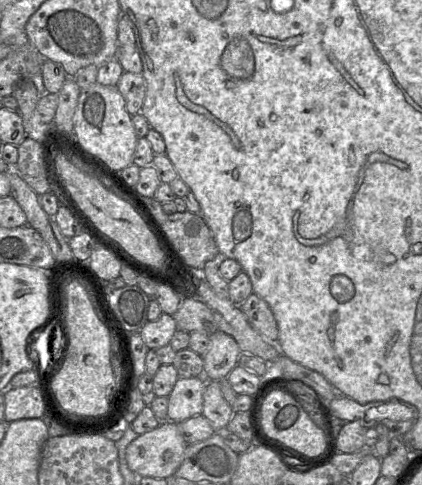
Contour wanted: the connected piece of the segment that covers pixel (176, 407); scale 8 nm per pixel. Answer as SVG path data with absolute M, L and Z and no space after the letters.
M204 376L179 378L168 396L168 420L179 423L202 415L207 381Z

